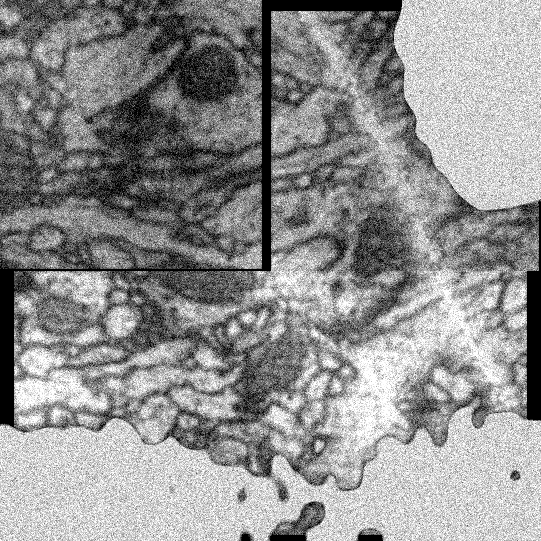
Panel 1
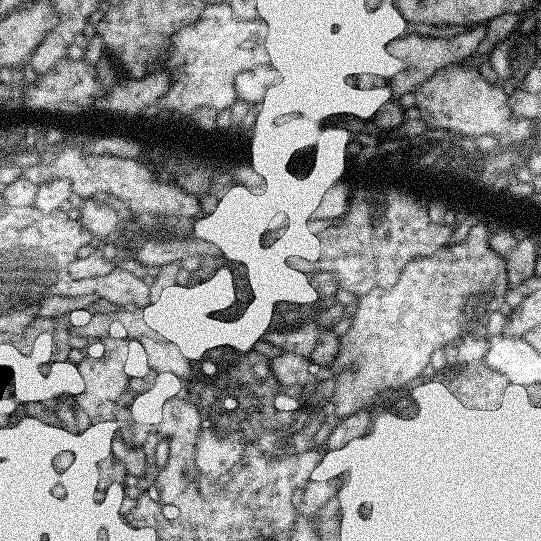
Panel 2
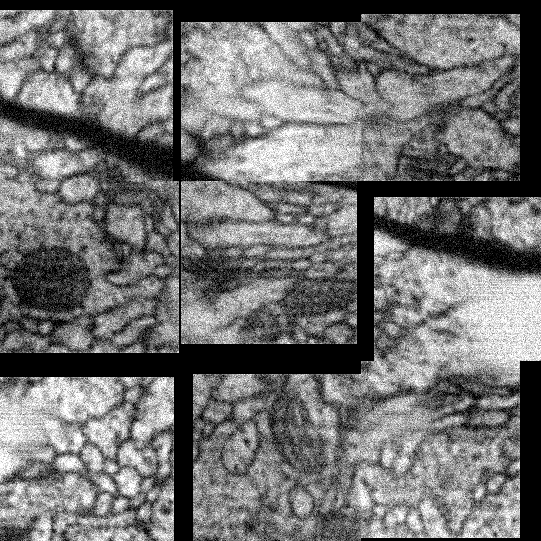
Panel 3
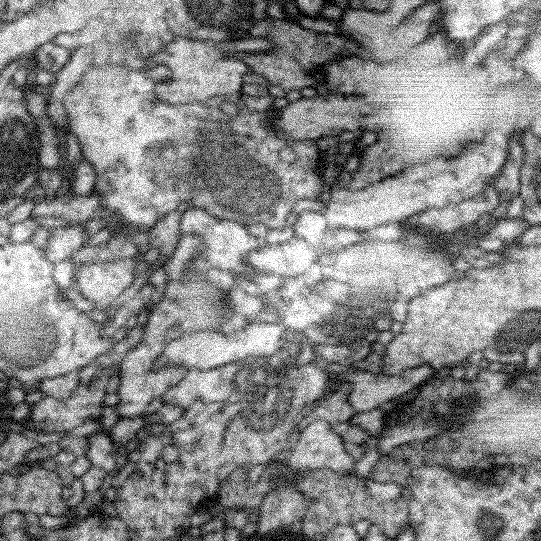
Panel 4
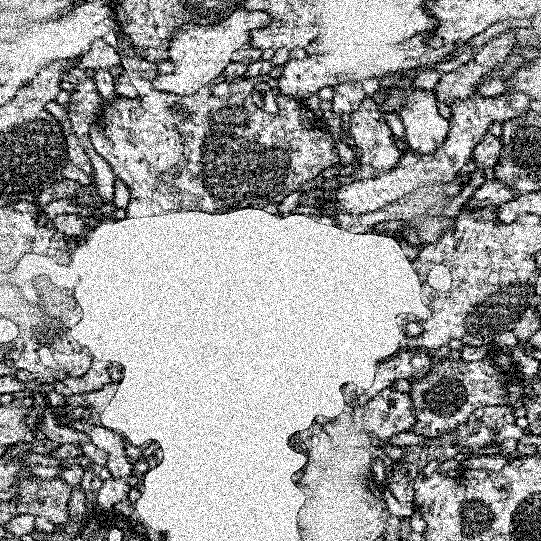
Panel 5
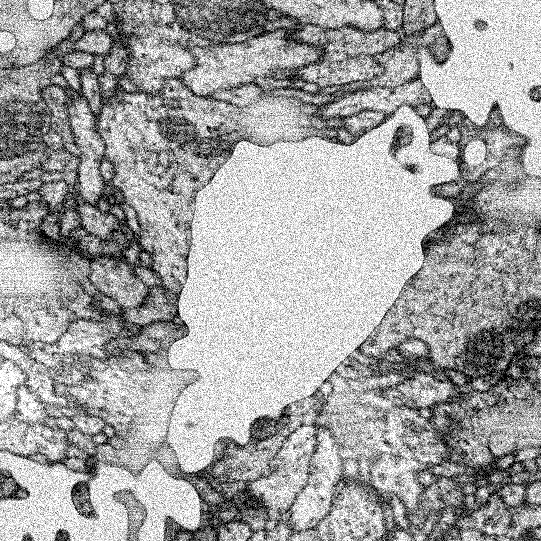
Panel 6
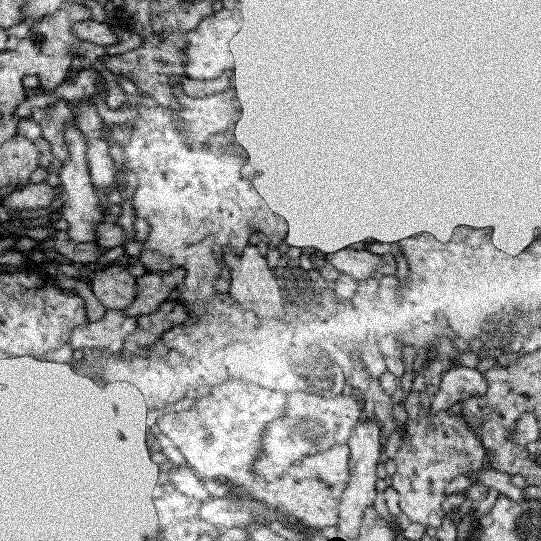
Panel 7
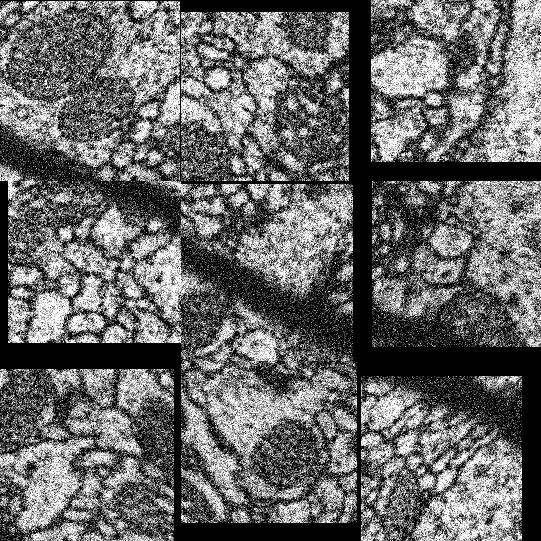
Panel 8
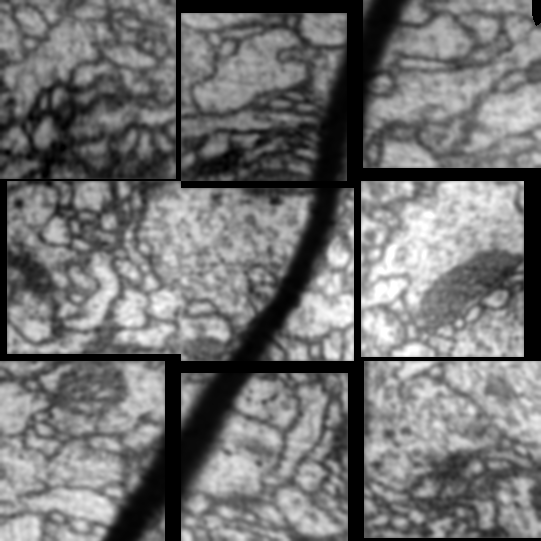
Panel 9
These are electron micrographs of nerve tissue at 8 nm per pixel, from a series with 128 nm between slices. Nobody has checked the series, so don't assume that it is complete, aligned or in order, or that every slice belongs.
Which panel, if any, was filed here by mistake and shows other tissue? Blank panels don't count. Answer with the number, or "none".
8

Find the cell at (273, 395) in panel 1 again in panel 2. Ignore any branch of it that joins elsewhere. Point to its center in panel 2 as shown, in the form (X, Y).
(304, 341)

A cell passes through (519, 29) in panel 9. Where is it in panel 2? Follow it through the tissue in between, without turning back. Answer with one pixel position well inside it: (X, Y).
(528, 60)

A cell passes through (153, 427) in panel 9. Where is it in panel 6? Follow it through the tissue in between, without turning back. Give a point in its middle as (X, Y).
(92, 425)

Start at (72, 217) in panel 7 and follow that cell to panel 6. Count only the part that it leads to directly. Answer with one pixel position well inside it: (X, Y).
(91, 185)

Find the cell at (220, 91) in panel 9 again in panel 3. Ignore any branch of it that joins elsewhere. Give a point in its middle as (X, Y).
(120, 118)

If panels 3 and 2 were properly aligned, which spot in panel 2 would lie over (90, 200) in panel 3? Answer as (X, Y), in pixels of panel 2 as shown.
(67, 208)

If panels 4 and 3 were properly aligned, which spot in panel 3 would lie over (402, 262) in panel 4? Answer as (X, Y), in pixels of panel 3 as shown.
(429, 268)

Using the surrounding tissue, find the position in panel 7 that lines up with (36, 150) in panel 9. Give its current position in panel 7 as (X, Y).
(33, 108)

